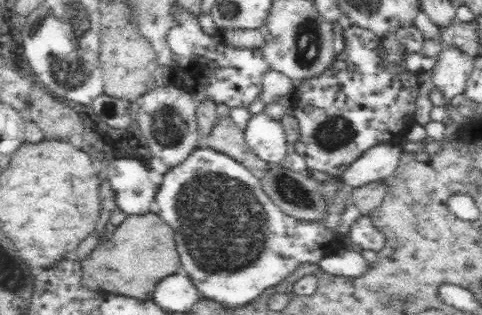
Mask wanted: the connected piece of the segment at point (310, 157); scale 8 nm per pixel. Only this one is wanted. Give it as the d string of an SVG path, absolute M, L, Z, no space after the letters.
M351 26L344 30L344 49L336 57L332 67L326 68L320 76L304 79L295 84L293 94L294 117L299 123L300 138L292 150L304 157L308 167L341 174L355 159L376 145L390 144L396 133L405 132L415 121L415 103L419 95L420 72L410 68L409 63L394 65L388 63L384 38L371 31Z

